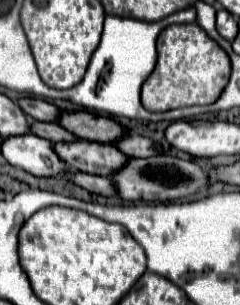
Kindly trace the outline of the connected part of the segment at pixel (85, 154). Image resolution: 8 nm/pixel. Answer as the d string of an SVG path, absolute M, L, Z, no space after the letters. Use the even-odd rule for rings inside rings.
M76 140L72 144L60 142L54 146L54 150L72 170L96 176L112 176L112 172L124 168L124 164L130 160L114 144L100 144L88 140Z

